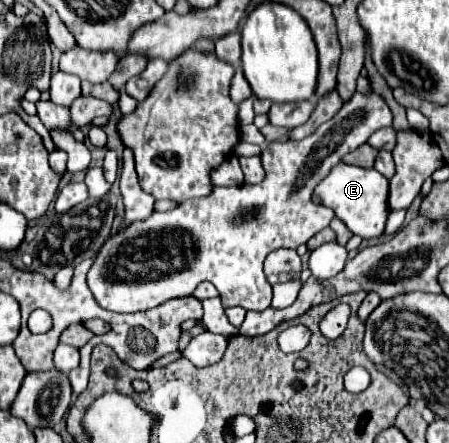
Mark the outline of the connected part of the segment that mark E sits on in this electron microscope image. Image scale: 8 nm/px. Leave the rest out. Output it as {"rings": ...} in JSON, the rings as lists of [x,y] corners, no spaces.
{"rings":[[[338,164],[314,190],[314,196],[320,198],[322,204],[328,204],[336,212],[336,216],[350,228],[352,234],[358,234],[360,238],[380,238],[384,234],[384,226],[390,216],[388,206],[388,194],[390,184],[388,178],[384,178],[374,168],[360,168],[350,164]]]}

